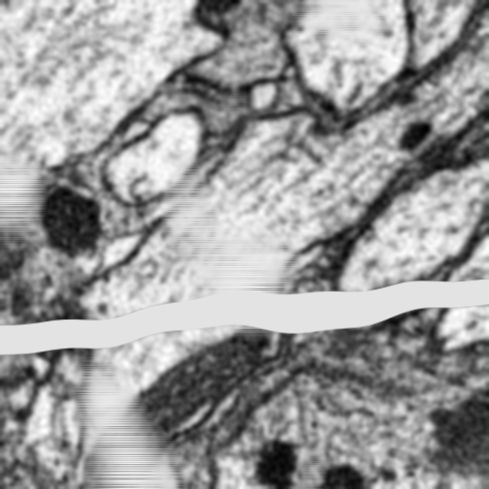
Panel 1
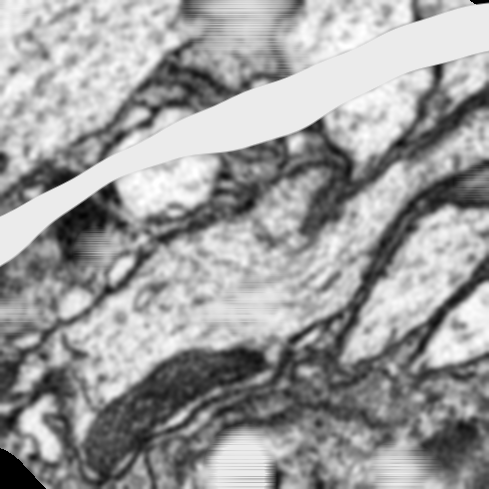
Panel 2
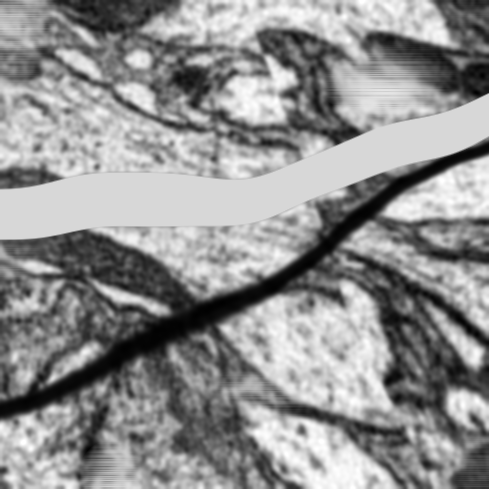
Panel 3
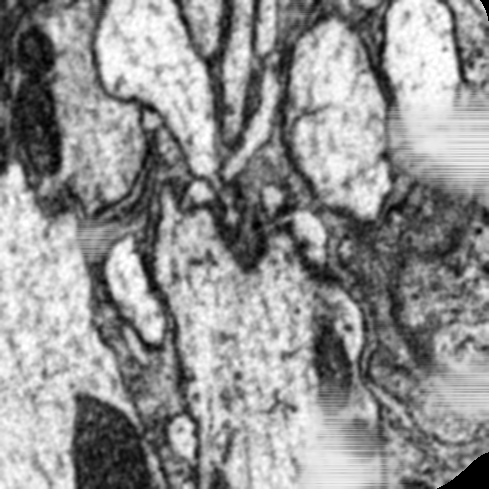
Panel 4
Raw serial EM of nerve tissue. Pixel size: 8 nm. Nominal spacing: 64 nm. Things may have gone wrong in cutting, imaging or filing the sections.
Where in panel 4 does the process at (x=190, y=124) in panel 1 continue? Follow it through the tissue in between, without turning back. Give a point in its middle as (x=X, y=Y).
(x=128, y=285)

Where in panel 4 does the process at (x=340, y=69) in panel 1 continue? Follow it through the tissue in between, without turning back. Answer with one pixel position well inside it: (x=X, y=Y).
(x=144, y=49)

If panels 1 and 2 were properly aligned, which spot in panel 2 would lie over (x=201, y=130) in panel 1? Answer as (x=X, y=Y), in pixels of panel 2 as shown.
(x=234, y=166)

